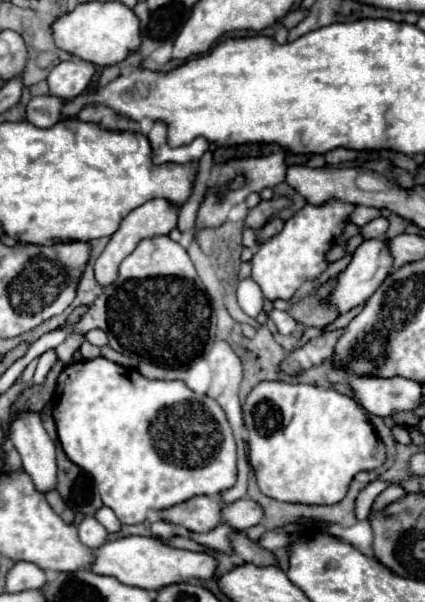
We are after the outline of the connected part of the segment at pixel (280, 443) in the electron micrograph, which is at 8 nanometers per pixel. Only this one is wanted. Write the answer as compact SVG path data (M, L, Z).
M262 381L246 397L244 425L248 429L248 459L258 487L264 495L306 505L332 505L344 499L350 481L358 471L370 471L384 463L384 443L376 437L364 409L336 389L320 389L306 383Z

